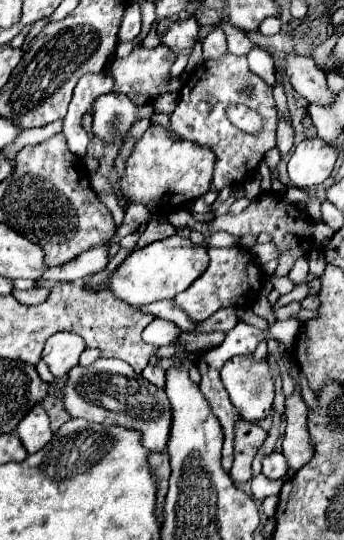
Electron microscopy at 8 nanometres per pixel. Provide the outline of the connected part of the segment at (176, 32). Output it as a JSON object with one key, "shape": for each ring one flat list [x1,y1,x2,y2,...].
{"shape":[[193,16,189,20,185,20,185,22,175,22,163,34,161,44,169,46,175,52,175,56,177,56,177,60,175,60,175,64,171,68,171,76,173,78,177,78,185,70,187,60,191,56,191,48,197,42,197,34,199,34,199,24,197,24,197,20]]}

